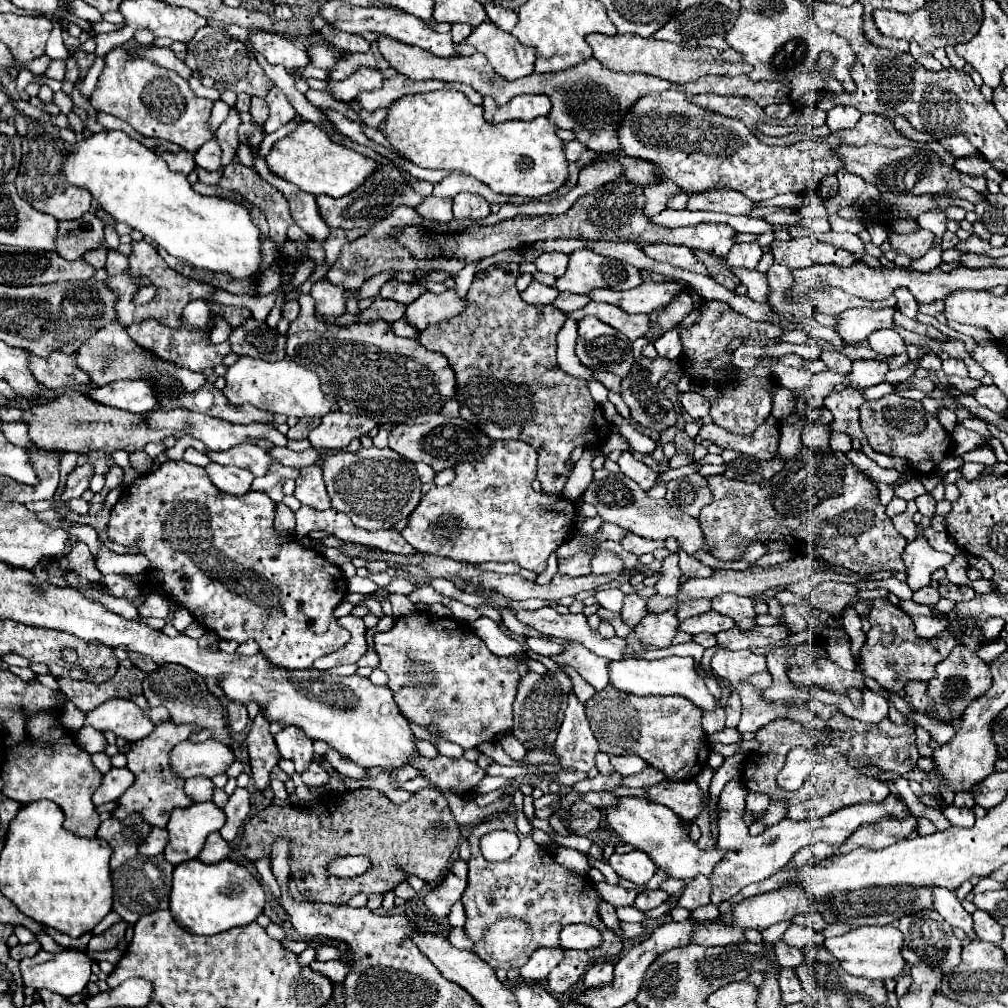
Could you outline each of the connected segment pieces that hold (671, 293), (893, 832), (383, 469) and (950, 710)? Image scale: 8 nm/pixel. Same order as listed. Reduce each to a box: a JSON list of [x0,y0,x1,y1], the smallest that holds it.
[[588,281,682,313],[828,817,916,859],[322,447,420,531],[928,643,992,721]]

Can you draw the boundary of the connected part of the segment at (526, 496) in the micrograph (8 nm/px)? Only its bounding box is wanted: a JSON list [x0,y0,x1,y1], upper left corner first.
[402,441,576,573]

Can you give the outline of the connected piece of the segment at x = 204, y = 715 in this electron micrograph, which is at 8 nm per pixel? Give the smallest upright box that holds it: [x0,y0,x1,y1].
[144,665,232,749]

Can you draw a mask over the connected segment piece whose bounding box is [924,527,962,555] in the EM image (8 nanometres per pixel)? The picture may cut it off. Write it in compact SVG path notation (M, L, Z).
M926 527L926 529L924 529L924 537L930 541L930 545L932 545L934 549L946 551L946 553L950 553L950 555L962 553L962 551L958 551L958 545L948 537L948 533L938 533L938 531L934 531L932 527Z

